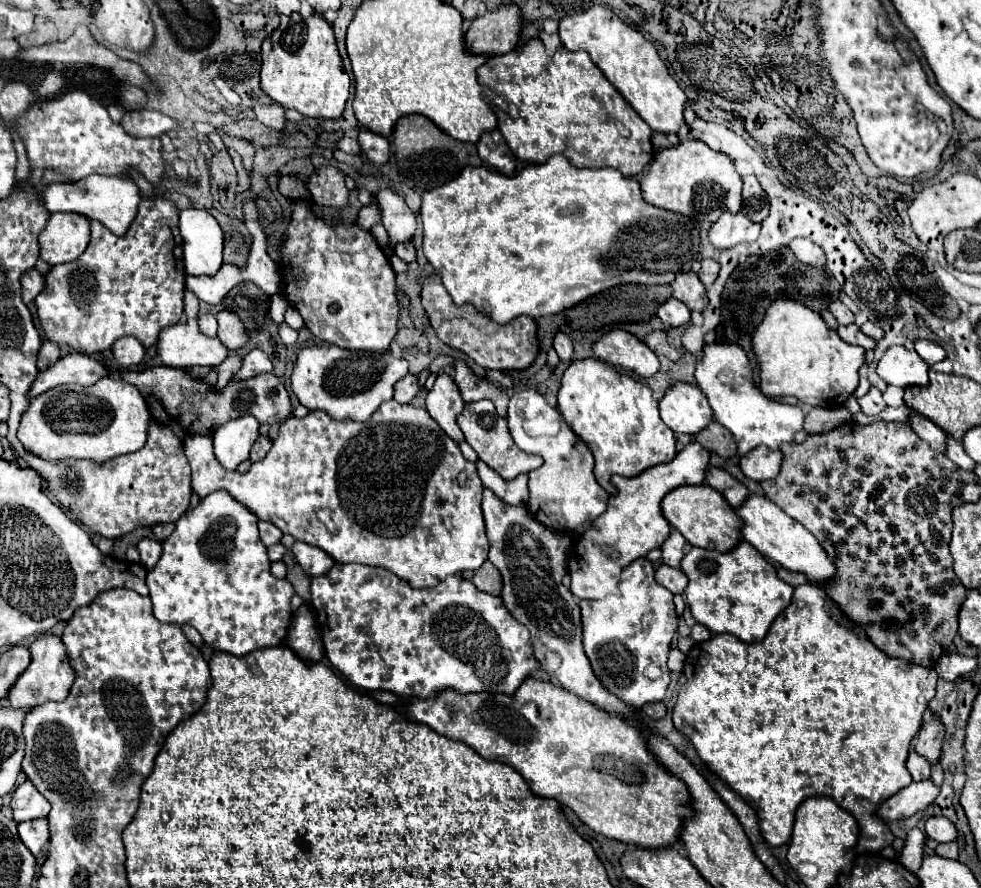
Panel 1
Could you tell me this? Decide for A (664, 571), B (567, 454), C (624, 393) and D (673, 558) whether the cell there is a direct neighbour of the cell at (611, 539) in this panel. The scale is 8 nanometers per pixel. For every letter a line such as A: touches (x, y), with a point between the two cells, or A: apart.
A: apart
B: touches (604, 511)
C: touches (636, 474)
D: touches (666, 538)

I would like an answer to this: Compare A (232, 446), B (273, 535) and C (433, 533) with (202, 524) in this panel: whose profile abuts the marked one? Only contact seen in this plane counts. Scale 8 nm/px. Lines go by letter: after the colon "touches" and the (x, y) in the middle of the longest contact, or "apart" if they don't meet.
A: apart
B: touches (259, 535)
C: touches (234, 500)

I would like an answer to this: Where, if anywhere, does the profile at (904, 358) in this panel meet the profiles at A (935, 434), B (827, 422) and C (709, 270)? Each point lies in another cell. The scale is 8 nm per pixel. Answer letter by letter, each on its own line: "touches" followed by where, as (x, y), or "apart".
A: apart
B: apart
C: apart

